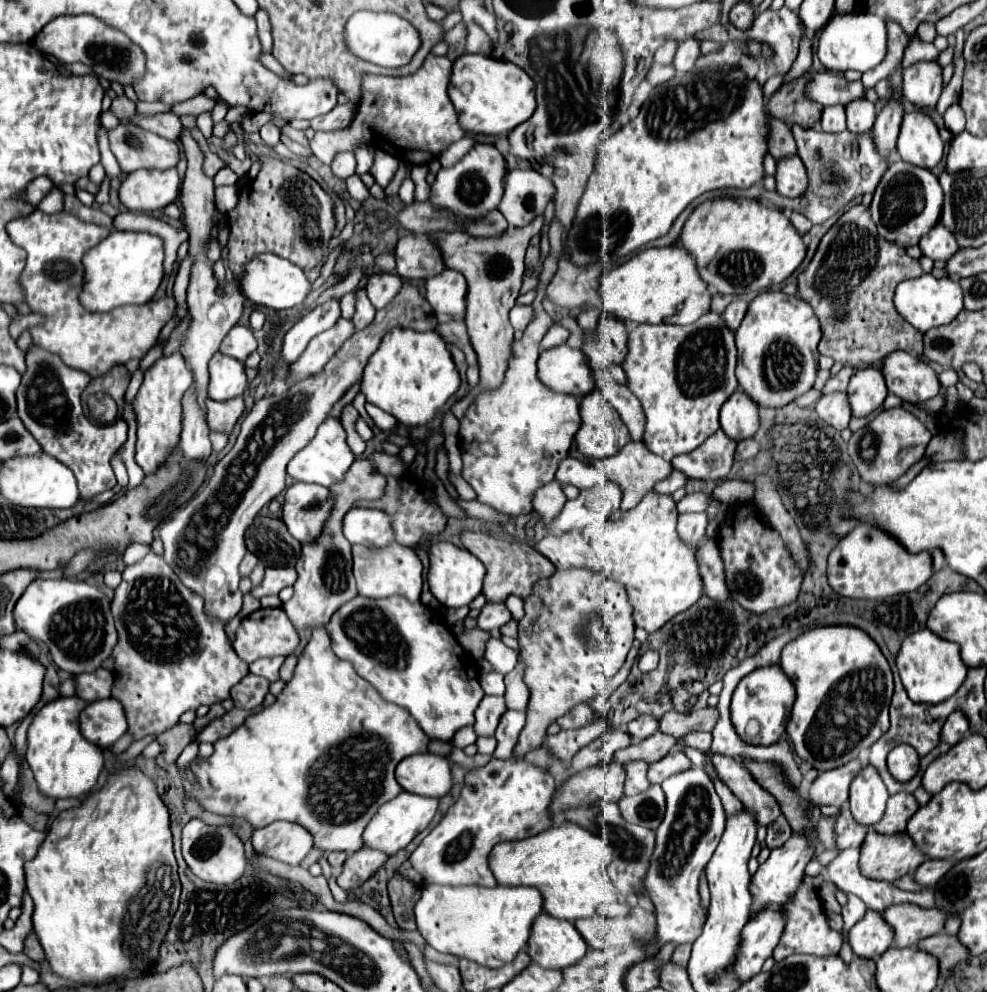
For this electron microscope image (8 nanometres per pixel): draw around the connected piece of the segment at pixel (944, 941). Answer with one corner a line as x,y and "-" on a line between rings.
946,933
926,937
920,943
920,949
938,957
940,973
944,973
946,969
950,969
970,957
970,953
966,953
966,947
962,945
962,941
958,941
958,935
946,935

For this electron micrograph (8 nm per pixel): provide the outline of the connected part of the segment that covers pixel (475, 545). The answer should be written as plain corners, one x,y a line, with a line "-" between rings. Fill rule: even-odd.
466,531
466,533
462,533
462,543
486,567
482,593
484,593
488,603
504,603
508,599
508,595
518,595
518,597
524,599
524,597
530,595
530,591
532,591
532,587
538,579
550,577
556,571
554,565
550,565
550,561
546,561
546,557
542,557
542,553
538,553
534,547
494,539
488,533

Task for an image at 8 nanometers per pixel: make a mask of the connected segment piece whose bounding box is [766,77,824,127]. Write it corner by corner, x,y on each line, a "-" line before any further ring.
798,77
794,81
784,83
768,101
766,111
776,119
790,119
790,123
798,123
802,127
812,127
822,117
822,105
810,101
804,93
806,77

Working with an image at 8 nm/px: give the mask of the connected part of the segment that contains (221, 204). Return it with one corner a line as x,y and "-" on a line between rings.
218,187
214,199
216,199
218,211
228,213
230,209
236,207
236,201
238,201
238,189
236,189
236,187

